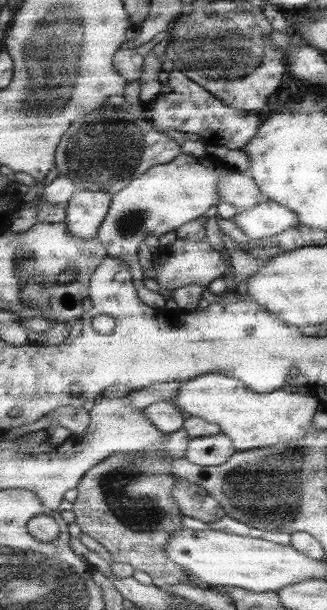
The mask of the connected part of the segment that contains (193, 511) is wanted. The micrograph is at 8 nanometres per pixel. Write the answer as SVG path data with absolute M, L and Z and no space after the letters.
M180 480L172 496L174 502L180 506L180 512L184 512L184 516L188 518L214 524L228 516L218 504L218 500L212 498L212 494L206 488L192 484L190 480Z

